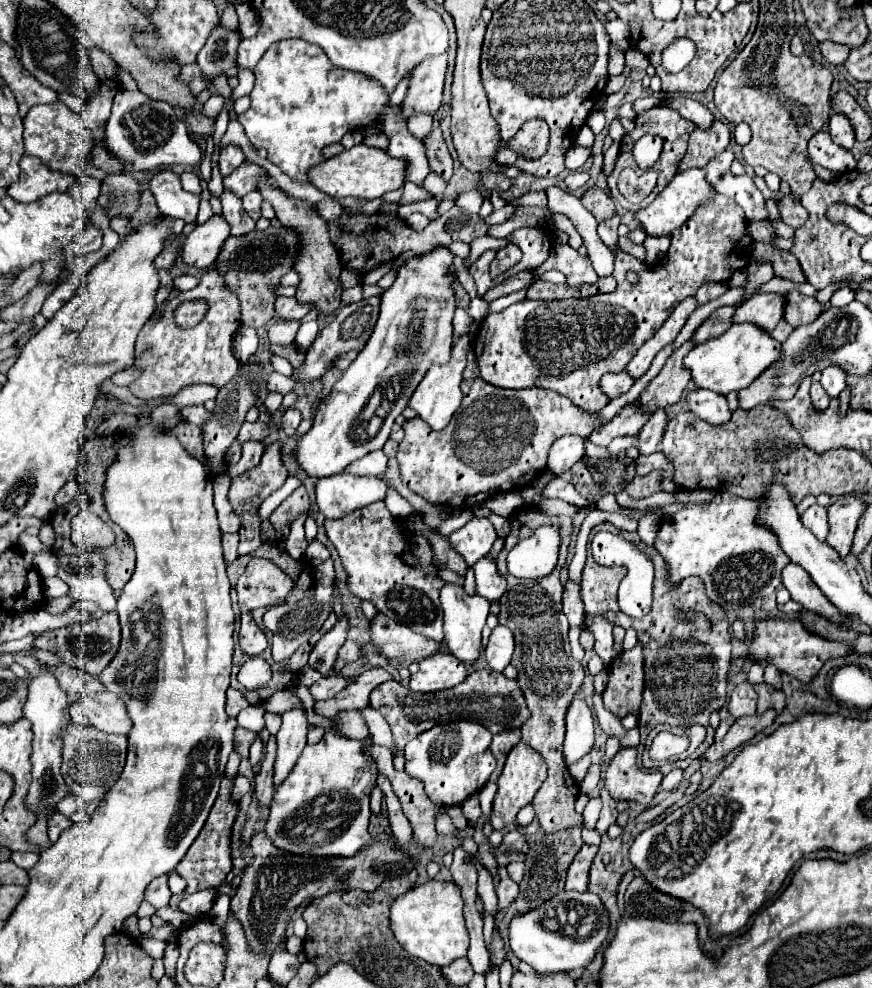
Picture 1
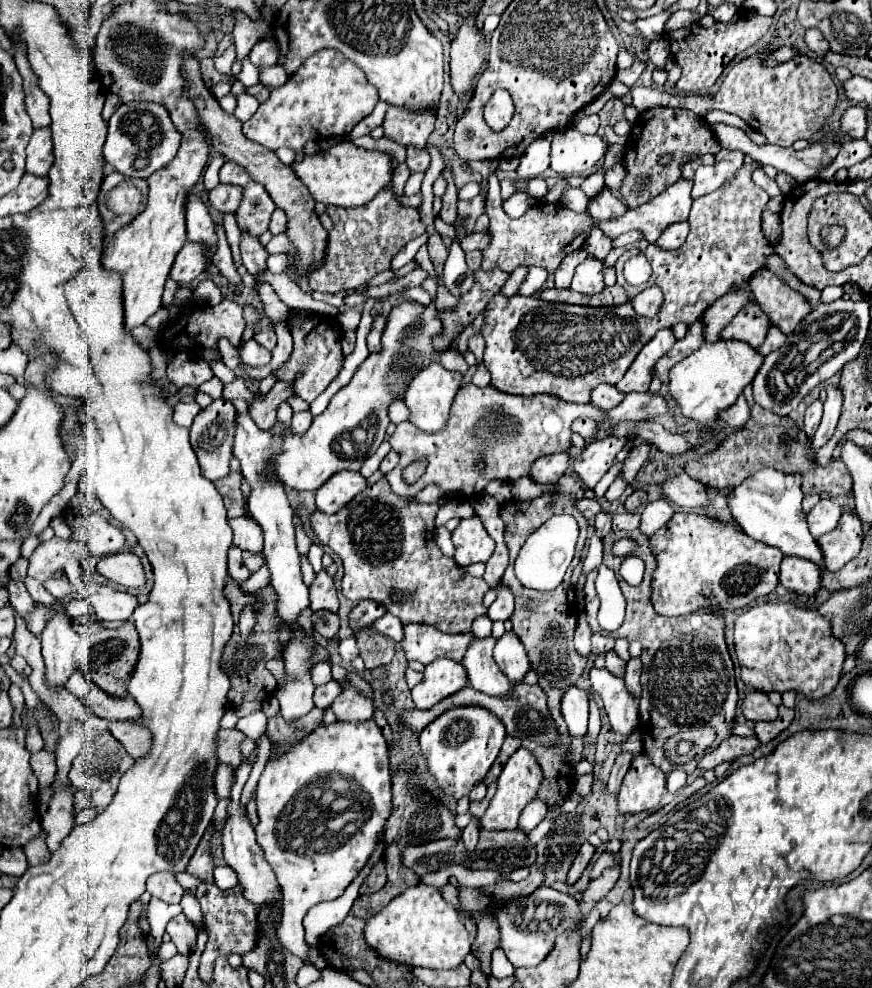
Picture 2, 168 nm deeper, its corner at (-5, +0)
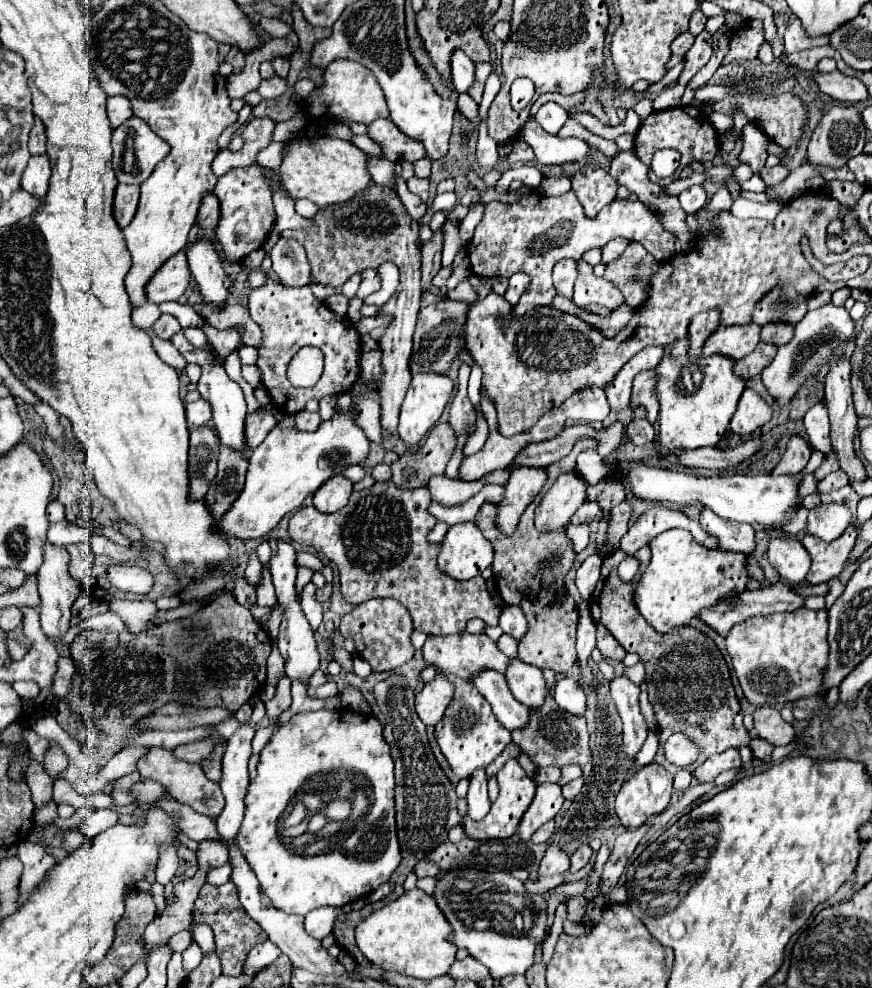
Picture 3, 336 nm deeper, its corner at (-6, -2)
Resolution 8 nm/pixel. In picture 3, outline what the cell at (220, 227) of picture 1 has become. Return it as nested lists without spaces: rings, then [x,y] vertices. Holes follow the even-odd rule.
[[[180,250],[178,254],[174,254],[174,258],[164,262],[164,266],[154,274],[154,278],[150,278],[146,286],[150,302],[158,304],[166,300],[178,300],[186,292],[190,278],[192,276],[186,262],[186,252]]]

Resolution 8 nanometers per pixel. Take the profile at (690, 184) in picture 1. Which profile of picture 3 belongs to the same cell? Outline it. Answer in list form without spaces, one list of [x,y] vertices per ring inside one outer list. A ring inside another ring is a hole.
[[[574,192],[562,196],[544,196],[544,194],[528,194],[518,204],[490,202],[486,206],[482,222],[476,226],[474,238],[468,244],[468,256],[474,272],[480,276],[512,276],[518,270],[524,270],[532,278],[532,287],[524,293],[518,304],[513,306],[512,319],[521,318],[532,308],[550,306],[556,296],[552,284],[552,268],[562,258],[578,260],[586,250],[602,248],[612,238],[628,238],[632,242],[642,242],[642,246],[656,258],[666,260],[672,258],[674,252],[674,234],[662,230],[662,222],[658,222],[658,214],[646,210],[642,202],[636,198],[630,200],[614,200],[606,206],[596,218],[588,218],[576,200]]]

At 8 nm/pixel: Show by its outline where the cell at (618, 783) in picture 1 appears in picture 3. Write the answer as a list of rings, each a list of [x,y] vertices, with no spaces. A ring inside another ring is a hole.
[[[652,762],[632,774],[616,794],[616,814],[626,828],[642,826],[650,816],[666,810],[672,792],[672,774]]]

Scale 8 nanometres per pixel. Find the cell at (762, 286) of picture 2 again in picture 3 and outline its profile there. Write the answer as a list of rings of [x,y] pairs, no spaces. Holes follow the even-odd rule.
[[[768,322],[766,326],[762,326],[762,340],[772,342],[776,346],[790,342],[792,334],[794,326],[790,326],[790,322]]]

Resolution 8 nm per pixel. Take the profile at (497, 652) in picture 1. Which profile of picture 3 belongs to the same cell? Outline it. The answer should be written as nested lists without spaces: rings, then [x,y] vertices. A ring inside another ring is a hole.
[[[510,658],[510,666],[506,668],[506,682],[516,700],[526,704],[528,708],[540,708],[548,690],[542,678],[542,670],[522,662],[520,658]]]

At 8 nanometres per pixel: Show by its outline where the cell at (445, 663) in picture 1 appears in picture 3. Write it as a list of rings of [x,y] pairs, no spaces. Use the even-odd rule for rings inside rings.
[[[436,674],[436,678],[428,682],[422,688],[422,692],[416,694],[416,712],[420,720],[430,726],[438,724],[452,696],[454,696],[454,684],[446,676]]]

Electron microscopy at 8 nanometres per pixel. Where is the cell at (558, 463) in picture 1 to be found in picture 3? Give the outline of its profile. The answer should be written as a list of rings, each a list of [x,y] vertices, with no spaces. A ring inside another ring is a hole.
[[[522,466],[522,470],[512,470],[510,480],[506,482],[506,496],[498,506],[496,518],[496,524],[504,534],[514,532],[520,514],[524,512],[528,502],[532,502],[532,498],[540,492],[546,480],[548,480],[546,468],[530,470]]]

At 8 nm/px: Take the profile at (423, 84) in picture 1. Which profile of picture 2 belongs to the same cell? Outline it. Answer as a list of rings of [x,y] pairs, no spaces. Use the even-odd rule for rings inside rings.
[[[391,108],[385,112],[383,130],[385,138],[401,144],[425,148],[427,138],[433,132],[433,116],[429,112],[405,112],[405,108]]]

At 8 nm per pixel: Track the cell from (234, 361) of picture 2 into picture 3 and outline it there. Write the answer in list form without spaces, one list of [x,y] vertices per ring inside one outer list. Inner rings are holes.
[[[204,326],[204,332],[208,336],[208,342],[216,348],[220,356],[228,356],[238,344],[240,344],[240,334],[234,334],[234,330],[216,330],[212,326]]]

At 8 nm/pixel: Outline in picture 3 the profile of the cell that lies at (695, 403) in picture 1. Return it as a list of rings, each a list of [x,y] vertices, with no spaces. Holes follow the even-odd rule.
[[[744,390],[738,410],[730,422],[730,430],[736,434],[752,434],[754,430],[762,428],[772,418],[772,408],[752,390]]]

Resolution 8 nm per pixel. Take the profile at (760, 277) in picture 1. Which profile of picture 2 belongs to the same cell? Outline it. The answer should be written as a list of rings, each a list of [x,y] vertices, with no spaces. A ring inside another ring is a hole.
[[[729,292],[721,298],[717,298],[705,312],[705,316],[701,316],[701,322],[705,324],[703,336],[705,342],[715,342],[719,340],[719,332],[721,328],[731,322],[731,318],[747,304],[745,296],[741,296],[741,292]]]

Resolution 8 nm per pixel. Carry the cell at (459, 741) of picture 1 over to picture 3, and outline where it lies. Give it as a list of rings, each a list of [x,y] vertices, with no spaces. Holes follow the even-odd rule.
[[[444,674],[444,676],[456,686],[456,692],[450,706],[446,708],[442,722],[438,722],[434,734],[452,772],[458,776],[458,780],[462,780],[462,778],[470,778],[478,768],[480,770],[488,768],[488,764],[510,742],[510,732],[498,722],[498,718],[494,718],[494,712],[490,710],[490,702],[486,702],[486,698],[482,698],[482,694],[478,694],[478,690],[468,680],[456,678],[452,674]]]

